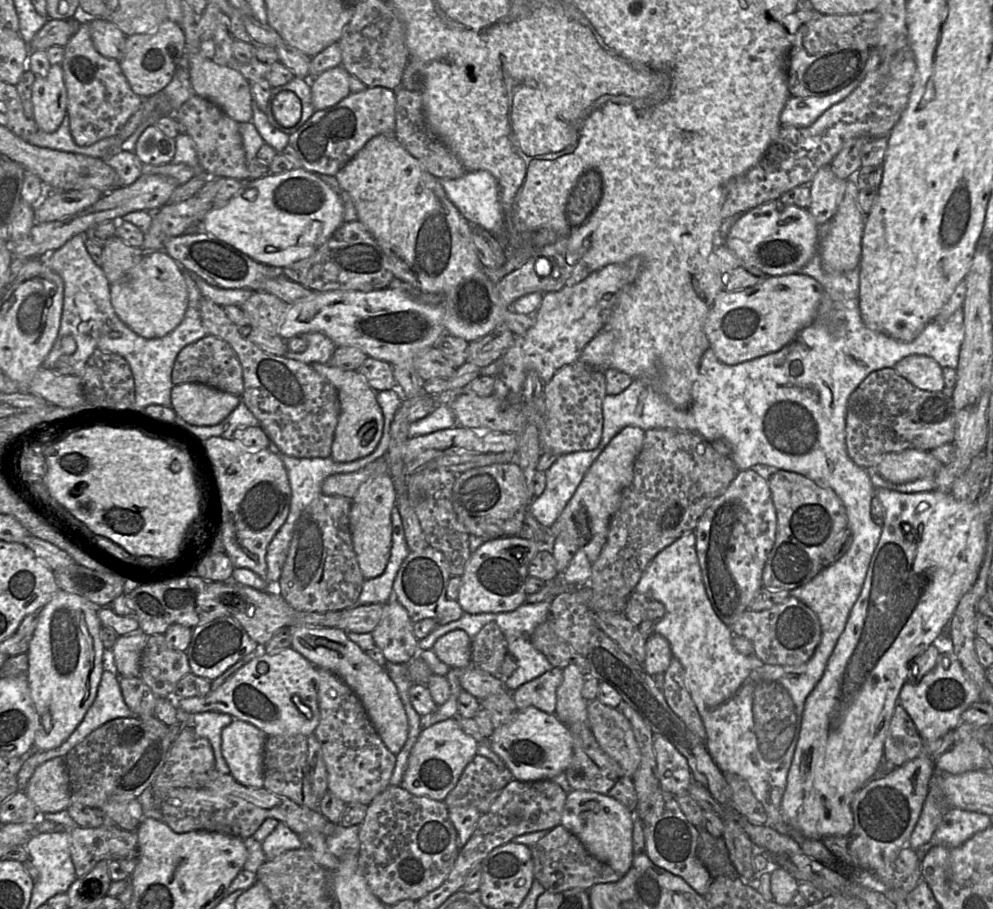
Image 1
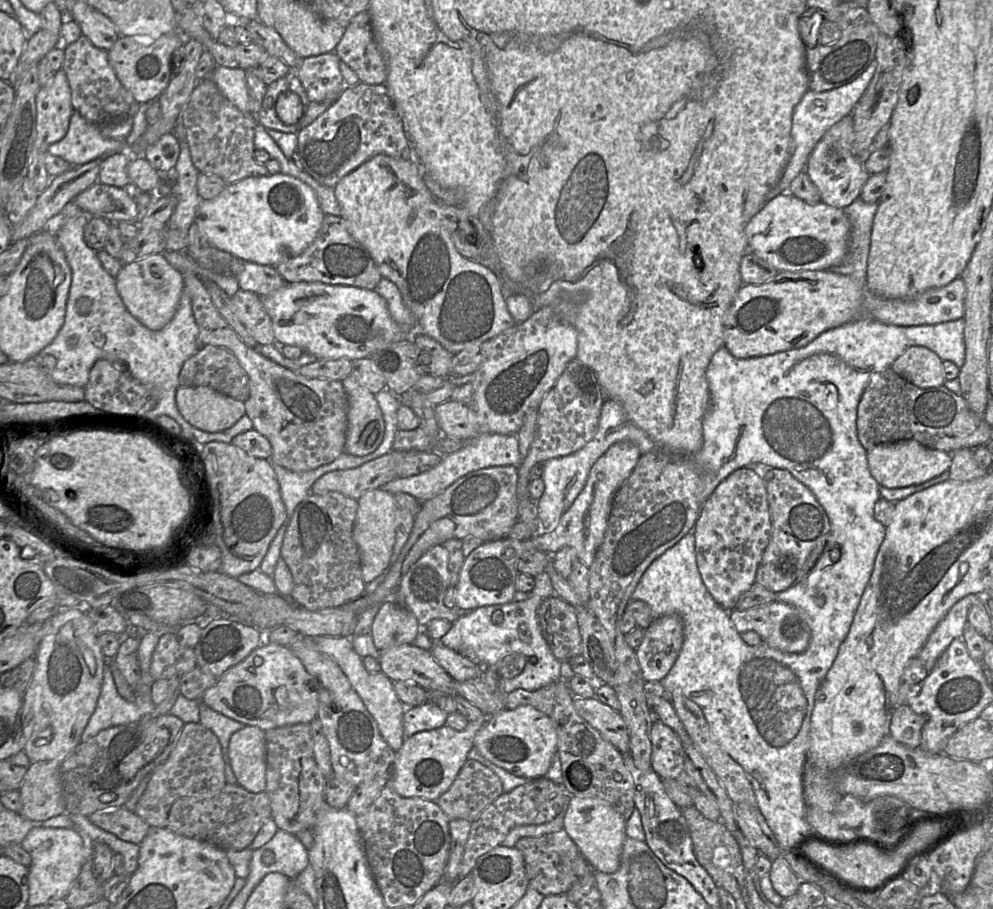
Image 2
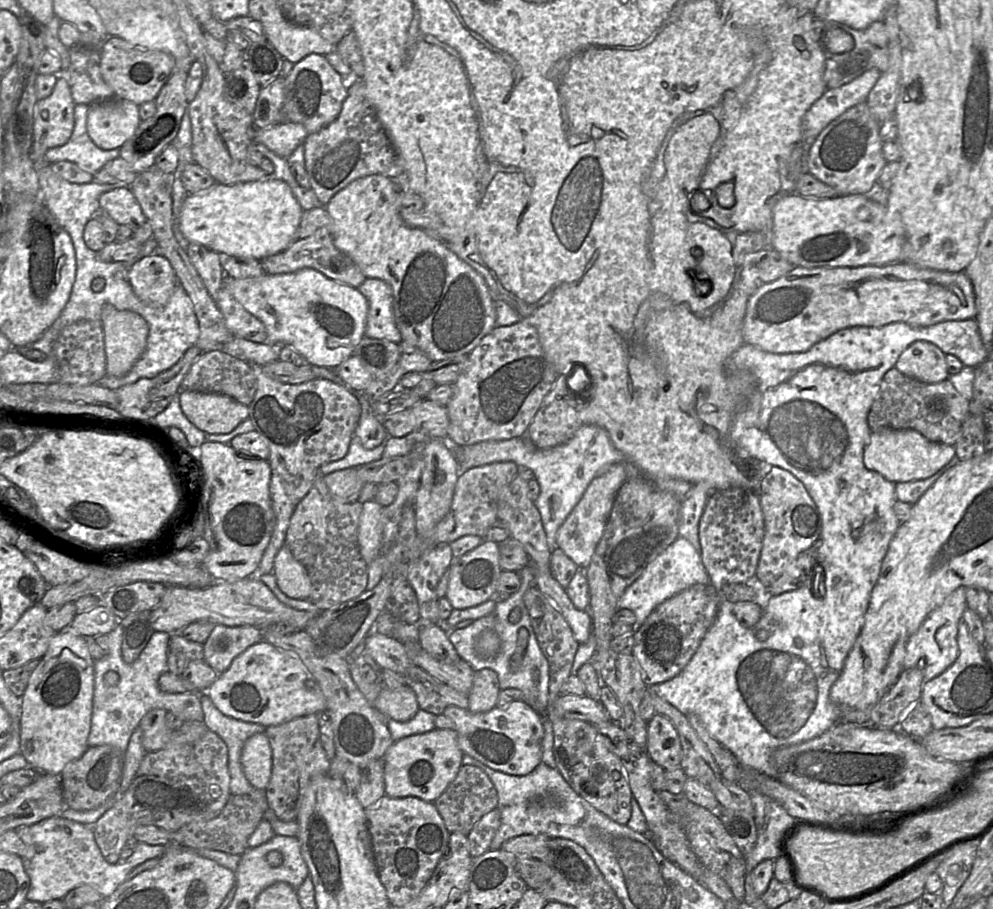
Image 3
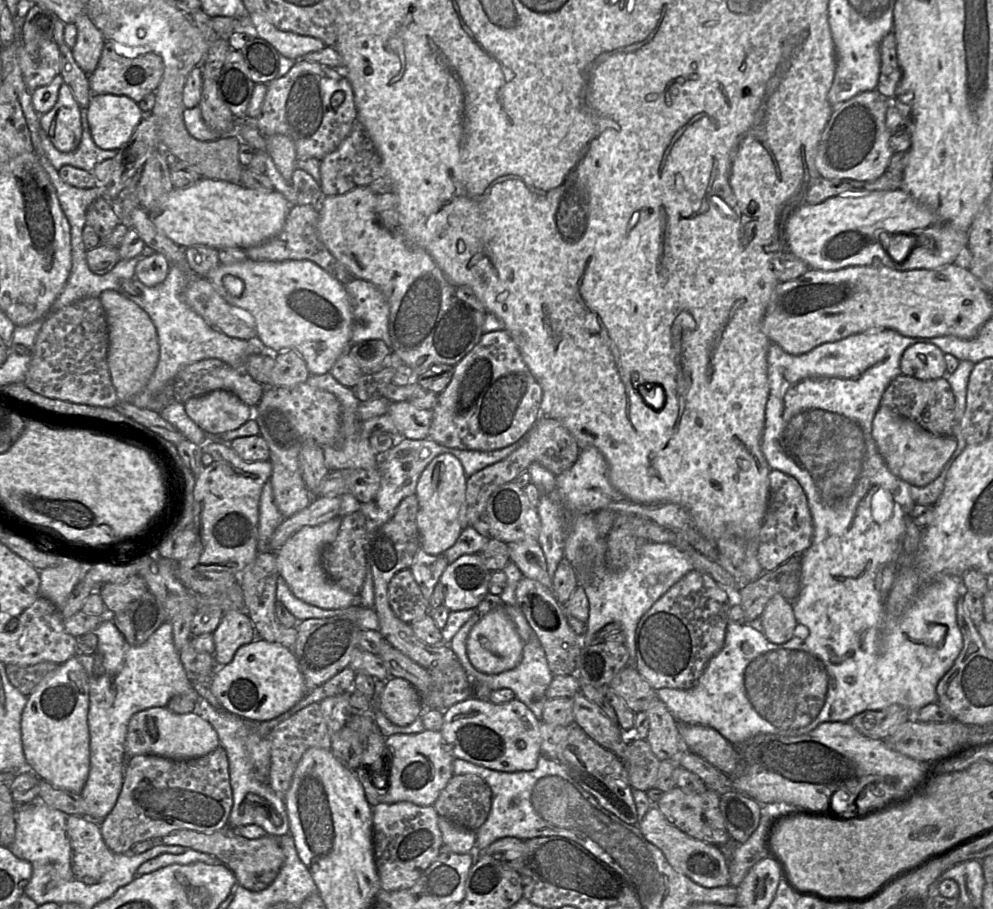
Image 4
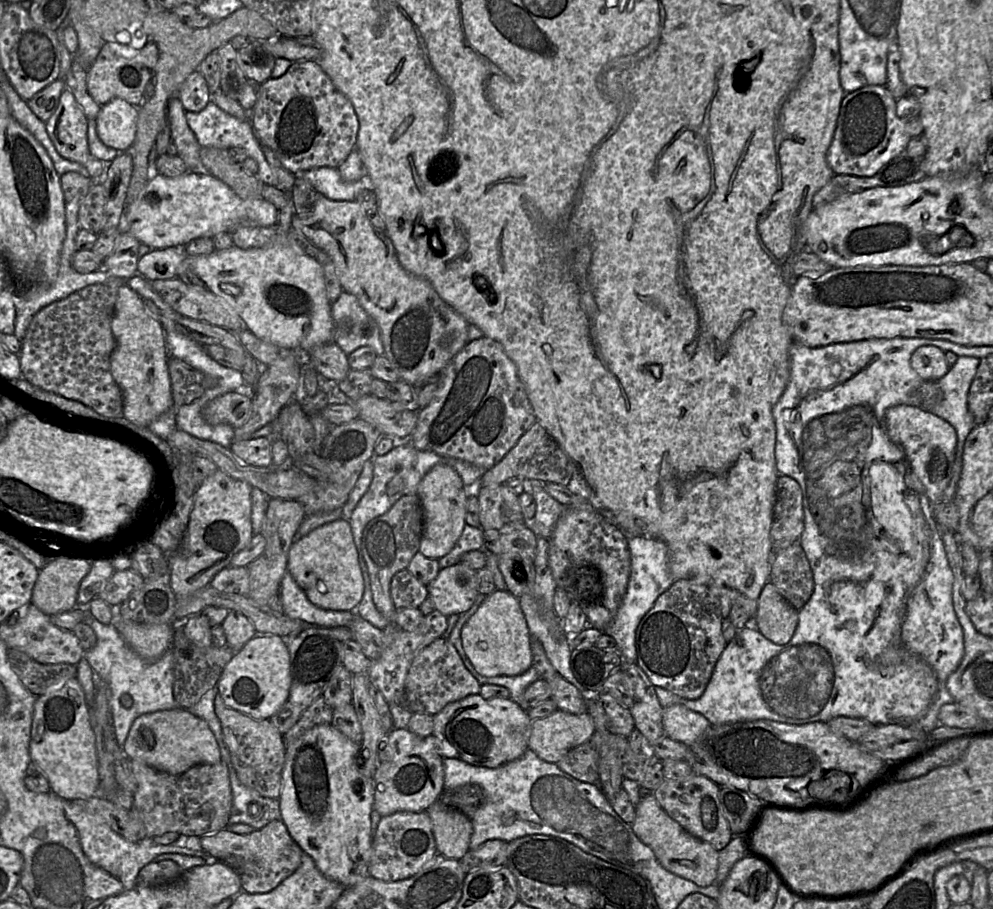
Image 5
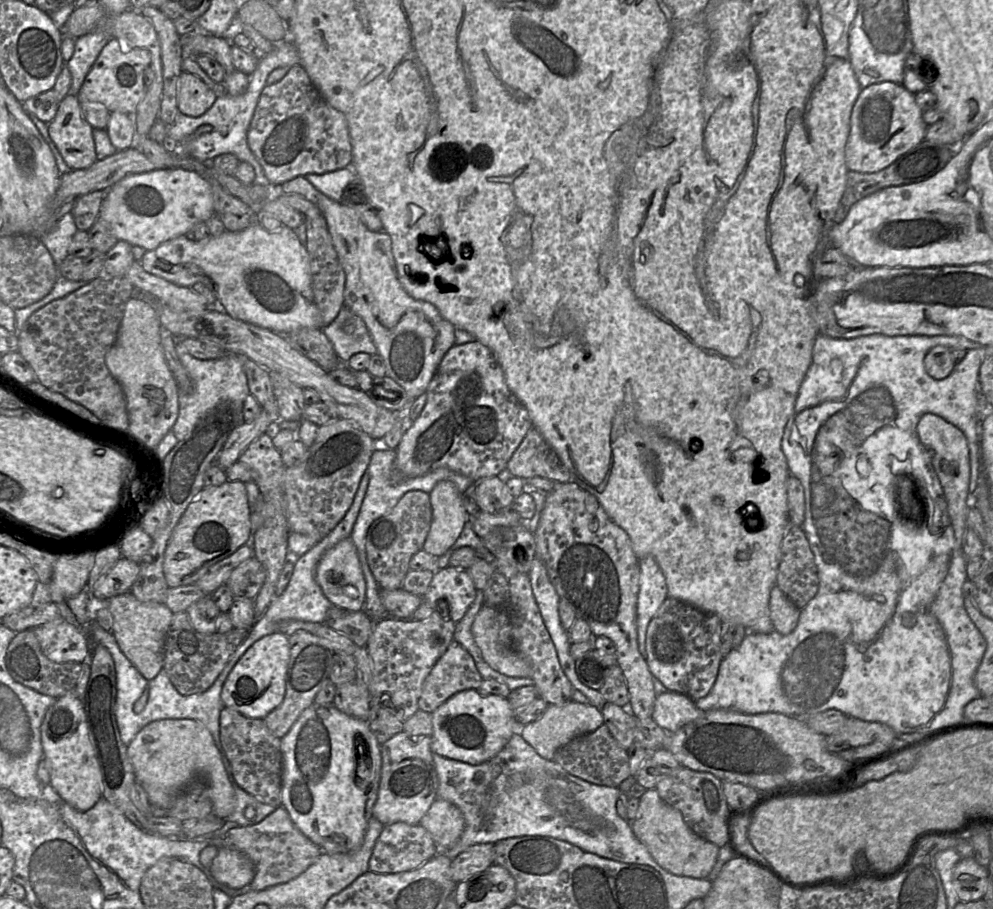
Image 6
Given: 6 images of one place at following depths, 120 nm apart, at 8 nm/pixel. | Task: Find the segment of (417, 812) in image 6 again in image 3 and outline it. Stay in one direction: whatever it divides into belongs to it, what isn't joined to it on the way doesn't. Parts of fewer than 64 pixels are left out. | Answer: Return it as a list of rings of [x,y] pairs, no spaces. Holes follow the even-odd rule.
[[[435,729],[395,741],[386,751],[384,760],[385,793],[392,798],[413,796],[435,802],[454,781],[464,753],[455,730]]]

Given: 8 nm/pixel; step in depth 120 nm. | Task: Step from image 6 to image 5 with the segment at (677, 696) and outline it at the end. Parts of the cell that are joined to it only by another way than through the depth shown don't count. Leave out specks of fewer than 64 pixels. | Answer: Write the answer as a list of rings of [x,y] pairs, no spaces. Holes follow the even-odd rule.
[[[674,704],[664,708],[663,727],[672,740],[690,746],[711,727],[711,723],[702,714]]]

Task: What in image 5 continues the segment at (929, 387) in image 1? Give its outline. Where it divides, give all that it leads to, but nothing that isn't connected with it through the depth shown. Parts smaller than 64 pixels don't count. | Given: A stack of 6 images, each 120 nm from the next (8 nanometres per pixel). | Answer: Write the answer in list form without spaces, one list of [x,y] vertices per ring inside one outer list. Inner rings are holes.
[[[932,345],[918,347],[911,356],[910,364],[924,381],[938,381],[950,369],[945,352]]]

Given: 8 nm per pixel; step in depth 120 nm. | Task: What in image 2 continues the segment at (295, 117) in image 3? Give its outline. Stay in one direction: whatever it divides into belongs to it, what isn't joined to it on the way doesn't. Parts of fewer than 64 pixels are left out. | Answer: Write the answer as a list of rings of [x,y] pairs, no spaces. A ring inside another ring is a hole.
[[[333,52],[300,59],[295,71],[309,102],[335,101],[346,84],[340,71],[340,59]]]

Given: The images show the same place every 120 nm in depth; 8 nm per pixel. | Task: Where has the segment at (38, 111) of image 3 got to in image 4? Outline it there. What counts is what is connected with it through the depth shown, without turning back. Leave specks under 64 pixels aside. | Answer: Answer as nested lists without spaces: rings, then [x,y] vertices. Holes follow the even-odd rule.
[[[63,82],[53,108],[39,116],[42,132],[61,152],[72,152],[80,144],[82,137],[80,108],[70,87]]]

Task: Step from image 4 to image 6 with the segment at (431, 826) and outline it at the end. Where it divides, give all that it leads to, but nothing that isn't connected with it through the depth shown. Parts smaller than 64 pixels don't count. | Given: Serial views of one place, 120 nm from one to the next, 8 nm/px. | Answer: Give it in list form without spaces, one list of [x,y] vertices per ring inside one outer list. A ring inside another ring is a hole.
[[[396,822],[384,826],[369,859],[369,871],[380,874],[400,873],[417,869],[438,853],[430,833],[420,824]]]

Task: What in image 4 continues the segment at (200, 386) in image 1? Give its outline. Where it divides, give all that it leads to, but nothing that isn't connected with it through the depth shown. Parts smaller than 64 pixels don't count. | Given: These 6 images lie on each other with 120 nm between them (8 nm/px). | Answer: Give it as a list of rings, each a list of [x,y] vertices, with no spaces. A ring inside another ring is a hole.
[[[214,390],[184,403],[187,415],[206,433],[221,435],[235,430],[253,417],[254,409],[235,394]]]

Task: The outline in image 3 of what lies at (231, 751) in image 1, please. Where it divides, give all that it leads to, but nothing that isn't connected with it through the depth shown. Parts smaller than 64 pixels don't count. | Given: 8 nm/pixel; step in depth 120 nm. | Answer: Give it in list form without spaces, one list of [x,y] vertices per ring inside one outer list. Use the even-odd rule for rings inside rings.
[[[265,732],[249,737],[243,747],[241,764],[247,780],[259,790],[266,790],[272,774],[272,749]]]

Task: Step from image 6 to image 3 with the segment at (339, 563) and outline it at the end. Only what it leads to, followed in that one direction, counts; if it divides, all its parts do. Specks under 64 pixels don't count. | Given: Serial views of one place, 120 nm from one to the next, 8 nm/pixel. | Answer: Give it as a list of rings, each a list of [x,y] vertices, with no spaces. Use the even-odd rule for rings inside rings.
[[[286,544],[277,553],[272,574],[281,591],[294,599],[308,600],[312,585],[304,566],[295,559]]]

